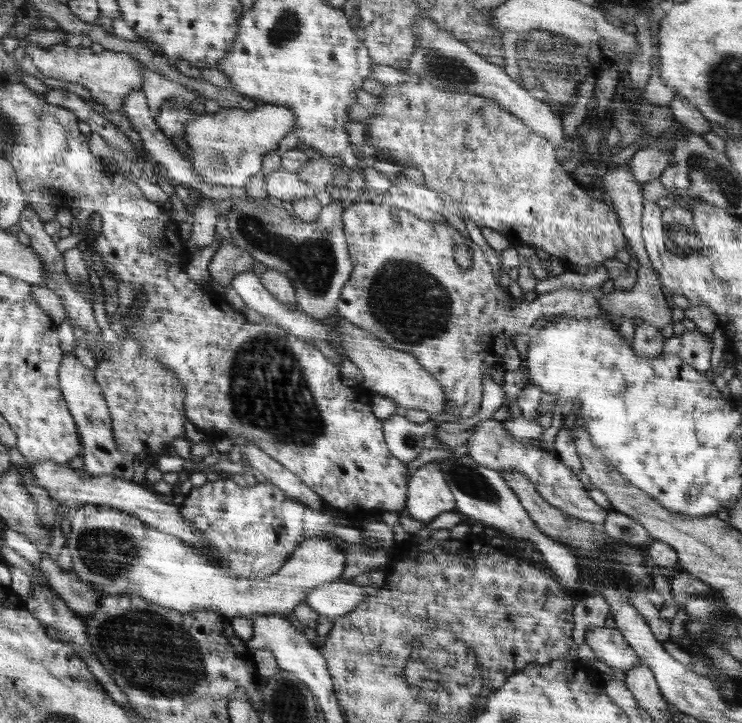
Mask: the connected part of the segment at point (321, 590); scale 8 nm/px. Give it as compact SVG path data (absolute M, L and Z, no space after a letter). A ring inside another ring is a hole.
M339 580L318 586L306 595L302 604L334 622L338 617L354 611L366 596L362 586Z

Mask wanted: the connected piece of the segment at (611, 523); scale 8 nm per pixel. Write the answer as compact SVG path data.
M613 510L604 522L605 533L616 540L622 540L631 546L646 544L651 538L642 524L623 512Z

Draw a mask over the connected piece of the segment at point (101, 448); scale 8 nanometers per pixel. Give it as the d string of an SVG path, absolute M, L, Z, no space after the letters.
M74 351L67 352L60 366L60 385L65 401L73 413L74 422L80 431L82 470L92 476L114 475L124 480L132 480L134 460L129 452L122 454L115 443L110 413L95 375L76 358Z

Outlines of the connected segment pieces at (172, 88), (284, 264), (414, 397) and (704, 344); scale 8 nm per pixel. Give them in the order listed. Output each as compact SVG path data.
M142 65L142 92L147 99L148 110L150 110L152 118L156 120L159 115L159 111L162 110L162 104L164 100L169 100L172 97L180 97L184 101L195 101L199 97L198 94L194 94L192 90L188 90L186 86L174 80L168 80L161 74L156 74L152 70Z
M335 198L312 222L301 221L294 213L272 204L236 203L224 217L237 246L249 251L258 262L285 274L292 282L300 310L314 318L336 315L341 288L353 270L343 231L342 212L347 203Z
M341 318L337 330L340 331L342 340L345 340L340 349L341 353L358 366L363 374L364 391L370 395L391 398L400 408L424 410L430 420L440 413L445 413L449 399L444 387L417 361L415 355L390 347L370 331L365 331L348 319Z
M698 328L683 336L671 337L664 343L664 352L680 355L686 363L702 373L710 368L713 340L705 336Z

